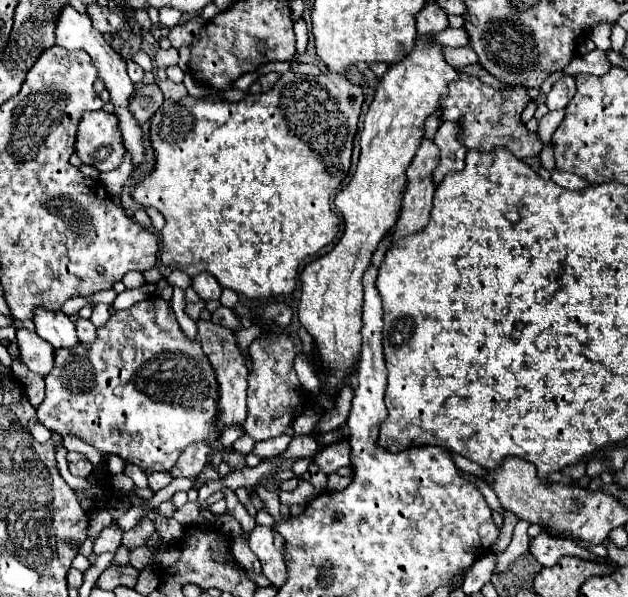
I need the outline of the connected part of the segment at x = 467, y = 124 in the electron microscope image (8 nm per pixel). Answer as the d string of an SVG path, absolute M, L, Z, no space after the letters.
M465 72L459 74L461 80L451 82L445 98L439 102L441 122L457 122L461 126L459 142L467 148L493 148L493 146L505 146L509 148L517 158L531 158L539 156L543 150L543 142L537 134L529 132L525 124L521 122L521 112L529 104L527 88L521 84L507 86L503 90L497 90L485 82L481 82L477 76L469 76Z

